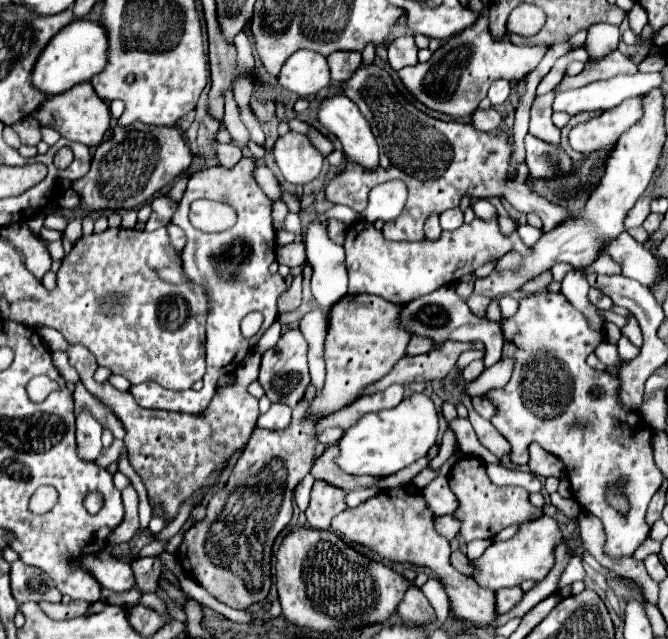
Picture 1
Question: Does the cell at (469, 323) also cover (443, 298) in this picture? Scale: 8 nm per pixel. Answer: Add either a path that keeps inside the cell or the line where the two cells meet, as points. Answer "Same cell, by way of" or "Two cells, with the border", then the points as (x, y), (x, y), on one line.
Same cell, by way of (455, 313)

